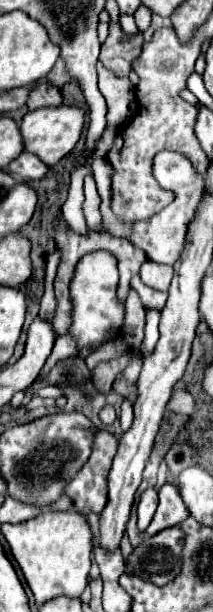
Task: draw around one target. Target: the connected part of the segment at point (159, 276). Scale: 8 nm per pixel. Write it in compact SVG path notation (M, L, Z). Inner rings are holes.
M144 262L144 266L140 268L142 282L154 290L160 290L160 292L168 292L172 274L174 274L174 270L170 266L162 266L156 262Z

